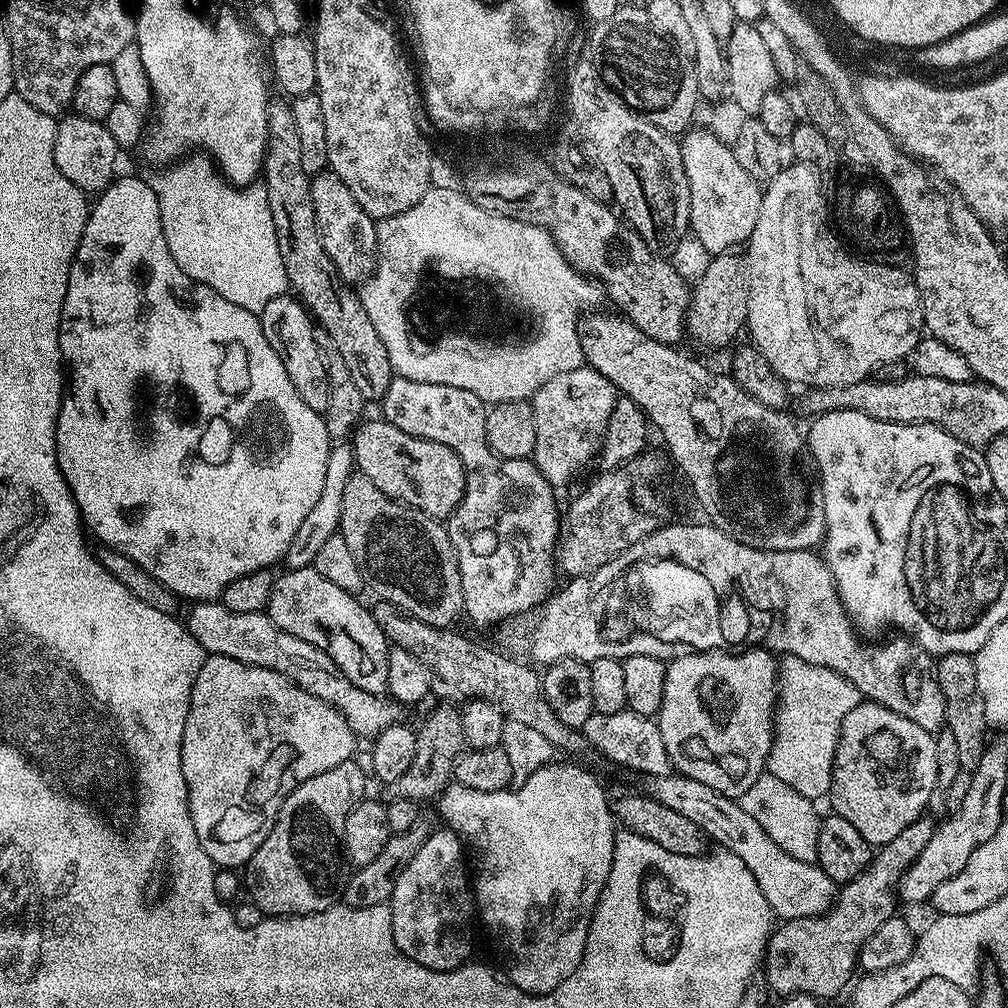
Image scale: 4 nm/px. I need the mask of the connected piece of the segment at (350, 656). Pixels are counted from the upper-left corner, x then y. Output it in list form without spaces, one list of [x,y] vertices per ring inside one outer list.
[[[314,566],[285,573],[285,576],[275,577],[266,609],[268,617],[287,633],[325,651],[350,682],[375,696],[385,695],[390,645],[371,611],[367,607],[364,609],[353,593],[322,578]]]

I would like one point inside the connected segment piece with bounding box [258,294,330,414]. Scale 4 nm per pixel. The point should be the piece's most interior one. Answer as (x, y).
(289, 326)

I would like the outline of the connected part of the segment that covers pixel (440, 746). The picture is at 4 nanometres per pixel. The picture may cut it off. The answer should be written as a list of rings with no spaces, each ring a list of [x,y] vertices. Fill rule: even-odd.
[[[452,702],[437,703],[437,708],[418,724],[415,738],[415,758],[401,778],[381,787],[381,799],[388,803],[396,800],[425,802],[435,799],[449,784],[453,783],[452,771],[456,759],[466,751],[466,734],[462,734],[460,708]]]

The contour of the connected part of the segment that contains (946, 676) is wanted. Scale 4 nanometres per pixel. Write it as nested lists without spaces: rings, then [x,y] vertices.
[[[955,652],[949,656],[941,656],[935,661],[936,681],[946,702],[946,718],[944,723],[954,734],[958,745],[958,762],[961,769],[972,773],[982,762],[982,754],[986,747],[984,735],[990,732],[986,722],[986,706],[982,702],[982,694],[978,694],[978,674],[975,659],[969,653]]]

